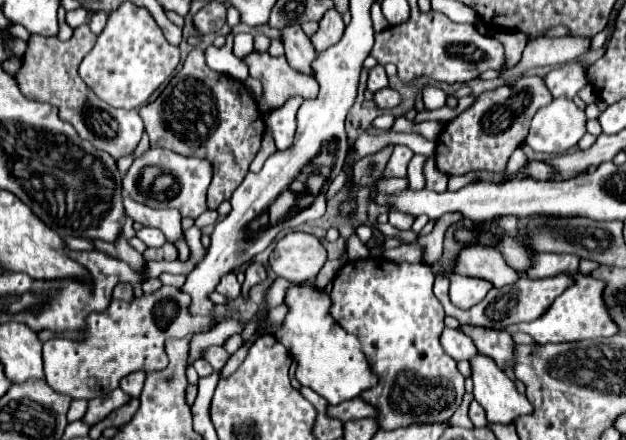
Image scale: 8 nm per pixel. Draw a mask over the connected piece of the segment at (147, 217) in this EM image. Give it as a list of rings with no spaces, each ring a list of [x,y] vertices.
[[[125,194],[125,214],[129,214],[135,222],[141,222],[143,226],[151,226],[151,228],[159,228],[167,242],[175,244],[177,240],[185,240],[183,228],[181,228],[181,214],[175,208],[167,208],[167,210],[155,210],[149,208],[145,204],[139,204],[135,200],[131,200]]]

